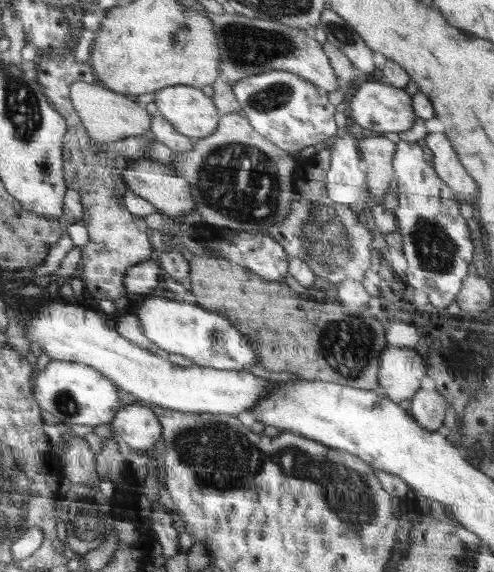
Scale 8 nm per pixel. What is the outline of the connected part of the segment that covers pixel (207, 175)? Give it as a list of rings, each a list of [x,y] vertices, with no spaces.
[[[240,113],[224,115],[223,118],[220,119],[219,126],[215,128],[215,131],[210,136],[194,141],[193,150],[190,152],[179,152],[179,154],[173,154],[172,152],[172,162],[174,162],[176,174],[184,177],[191,185],[193,198],[197,204],[195,210],[204,217],[206,223],[239,231],[259,231],[267,233],[267,230],[271,226],[283,222],[291,212],[291,196],[294,190],[294,168],[298,164],[298,161],[292,156],[288,156],[287,152],[278,145],[272,144],[272,141],[269,141],[265,136],[257,133],[250,121]]]

